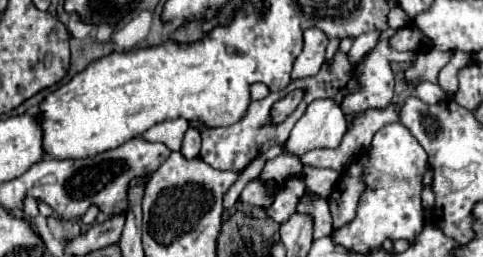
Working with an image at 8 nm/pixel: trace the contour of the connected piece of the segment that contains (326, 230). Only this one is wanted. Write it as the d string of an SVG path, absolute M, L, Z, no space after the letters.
M305 191L301 201L297 203L295 211L301 211L301 213L305 213L305 215L309 215L313 219L313 239L321 239L321 237L333 233L327 199Z

